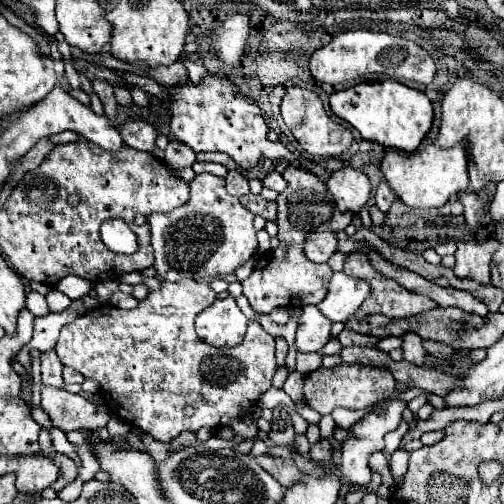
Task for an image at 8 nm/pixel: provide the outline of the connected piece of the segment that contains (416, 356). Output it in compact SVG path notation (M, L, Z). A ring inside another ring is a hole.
M406 333L406 335L402 335L402 339L404 339L404 345L402 345L404 359L412 365L418 365L418 367L424 365L426 363L426 351L422 347L422 339L416 333Z

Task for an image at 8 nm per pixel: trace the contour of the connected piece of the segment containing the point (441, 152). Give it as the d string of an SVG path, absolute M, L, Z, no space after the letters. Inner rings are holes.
M432 143L416 151L416 155L406 157L400 151L388 151L380 163L380 171L392 187L392 191L398 195L398 199L414 209L442 207L450 201L452 195L468 191L468 159L466 149L462 145L442 149L436 143Z

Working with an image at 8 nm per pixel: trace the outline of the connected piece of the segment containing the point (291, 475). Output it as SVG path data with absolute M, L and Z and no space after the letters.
M258 455L258 457L256 457L256 463L258 463L262 469L270 471L272 477L274 477L284 489L292 487L294 483L302 481L302 477L304 477L304 473L296 467L296 463L294 463L292 459L280 459L280 457L272 457L272 455Z

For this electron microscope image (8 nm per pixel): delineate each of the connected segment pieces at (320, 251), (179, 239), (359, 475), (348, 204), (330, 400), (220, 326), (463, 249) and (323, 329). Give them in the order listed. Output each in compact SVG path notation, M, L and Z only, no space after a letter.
M314 233L314 263L326 263L334 251L336 251L334 233Z
M210 173L196 175L190 183L190 199L182 207L172 209L170 213L152 213L148 219L158 277L164 281L178 281L182 277L198 281L234 273L256 253L258 241L252 219L254 215L238 197L232 197L226 191L222 177Z
M384 401L384 405L378 407L378 413L372 413L368 417L364 417L362 421L358 421L350 431L352 431L352 437L348 441L342 443L342 467L338 467L338 471L350 479L352 483L364 487L370 483L370 467L368 467L368 457L380 449L384 449L384 435L394 431L398 425L400 425L400 419L402 419L402 411L406 409L406 403L404 401Z
M352 167L338 169L326 181L328 193L334 197L342 213L358 213L370 199L370 179Z
M340 365L334 369L316 369L310 375L306 375L304 381L304 401L310 409L318 411L320 415L330 415L336 407L344 409L366 409L370 405L376 405L378 401L384 401L386 397L392 397L396 391L396 381L392 373L384 367L370 367L370 365Z
M234 297L216 299L196 317L196 333L214 347L234 347L246 335L248 319L236 305Z
M458 241L454 275L458 279L472 279L480 285L488 285L490 283L490 261L498 245L500 245L498 241L486 241L486 243Z
M316 305L304 307L304 313L298 321L298 333L296 333L296 351L310 353L320 351L330 341L330 321L316 309Z

